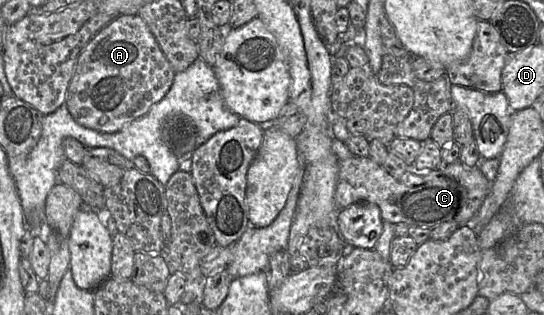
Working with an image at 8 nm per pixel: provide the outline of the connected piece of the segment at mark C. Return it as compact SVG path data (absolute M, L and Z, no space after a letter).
M351 157L339 160L334 203L337 210L342 210L358 202L371 202L379 207L384 222L431 230L446 222L472 224L491 184L478 166L468 167L459 161L434 171L417 172L411 169L395 179L369 157Z

